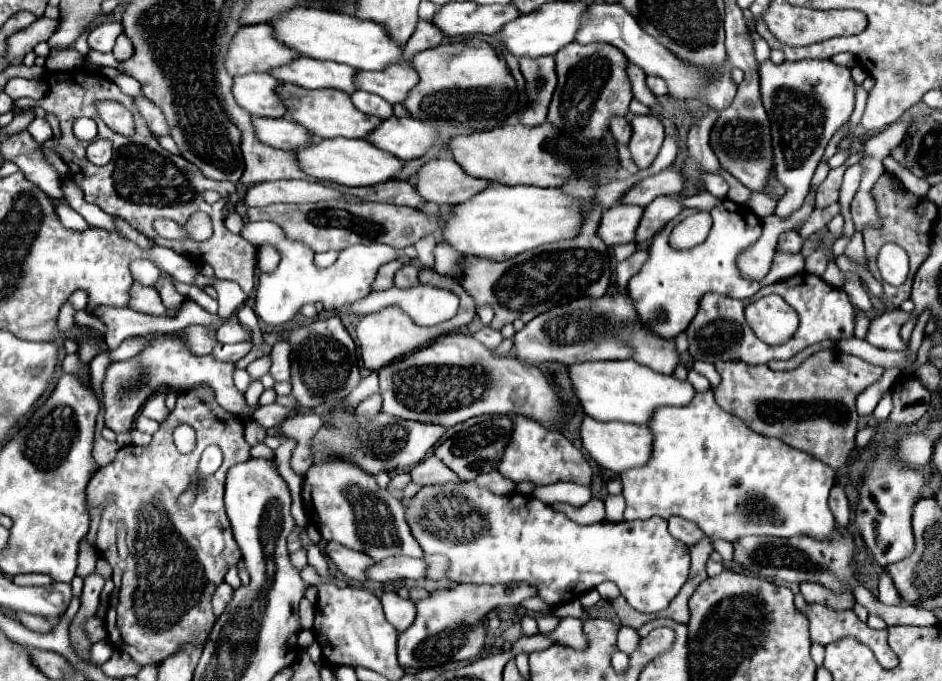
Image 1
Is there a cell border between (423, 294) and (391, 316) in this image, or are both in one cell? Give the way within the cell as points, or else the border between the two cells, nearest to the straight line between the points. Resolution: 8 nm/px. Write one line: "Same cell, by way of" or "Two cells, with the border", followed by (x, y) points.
Two cells, with the border (360, 318), (377, 313), (383, 308), (397, 305), (414, 320), (414, 323), (421, 326), (434, 326), (455, 317), (459, 306)

